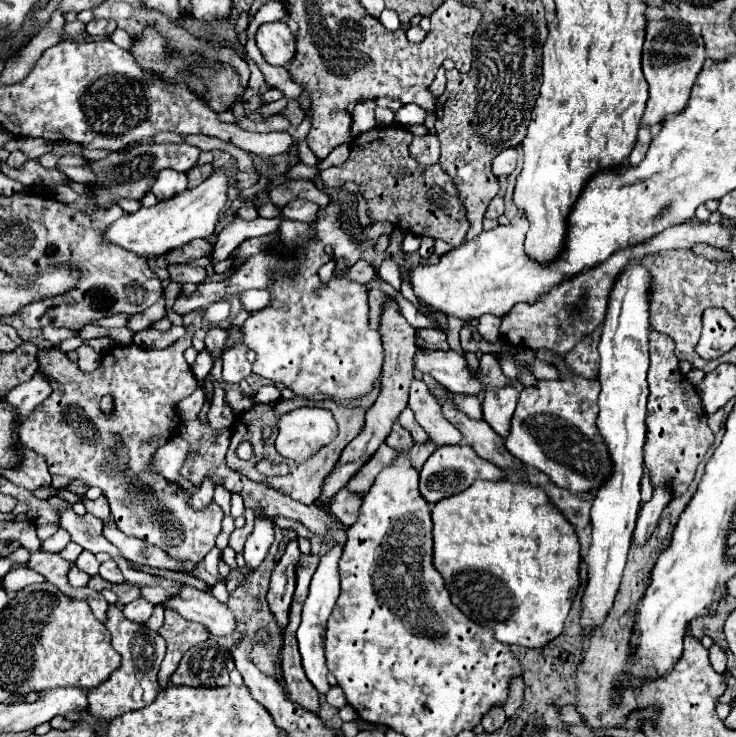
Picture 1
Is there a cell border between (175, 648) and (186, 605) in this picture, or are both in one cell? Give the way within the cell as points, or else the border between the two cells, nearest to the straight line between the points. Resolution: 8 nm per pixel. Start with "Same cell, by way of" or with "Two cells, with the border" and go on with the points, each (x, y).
Two cells, with the border (166, 609), (171, 608), (180, 616), (186, 618), (186, 620), (199, 622), (200, 624), (202, 624), (203, 627), (206, 627), (208, 629), (209, 635)

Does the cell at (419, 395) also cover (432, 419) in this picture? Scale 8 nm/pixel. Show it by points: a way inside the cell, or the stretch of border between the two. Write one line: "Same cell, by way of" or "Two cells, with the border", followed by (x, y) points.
Same cell, by way of (430, 404)

